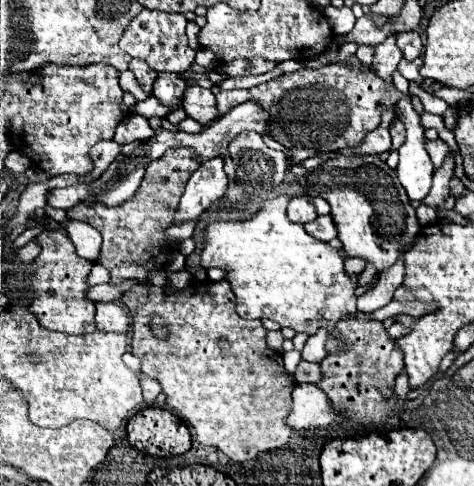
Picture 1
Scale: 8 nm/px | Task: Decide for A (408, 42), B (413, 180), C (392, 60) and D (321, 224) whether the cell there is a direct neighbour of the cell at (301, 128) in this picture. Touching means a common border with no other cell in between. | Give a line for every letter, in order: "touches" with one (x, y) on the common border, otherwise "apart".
A: apart
B: touches (399, 92)
C: touches (380, 77)
D: apart

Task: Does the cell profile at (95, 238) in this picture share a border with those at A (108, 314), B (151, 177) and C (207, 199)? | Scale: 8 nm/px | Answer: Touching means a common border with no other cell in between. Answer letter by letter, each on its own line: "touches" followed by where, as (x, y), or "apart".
A: apart
B: touches (93, 228)
C: apart

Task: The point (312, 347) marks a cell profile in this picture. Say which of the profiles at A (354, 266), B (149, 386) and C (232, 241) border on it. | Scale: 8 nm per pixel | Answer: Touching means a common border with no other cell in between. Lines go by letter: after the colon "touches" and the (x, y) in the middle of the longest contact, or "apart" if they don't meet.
A: apart
B: apart
C: touches (327, 335)

